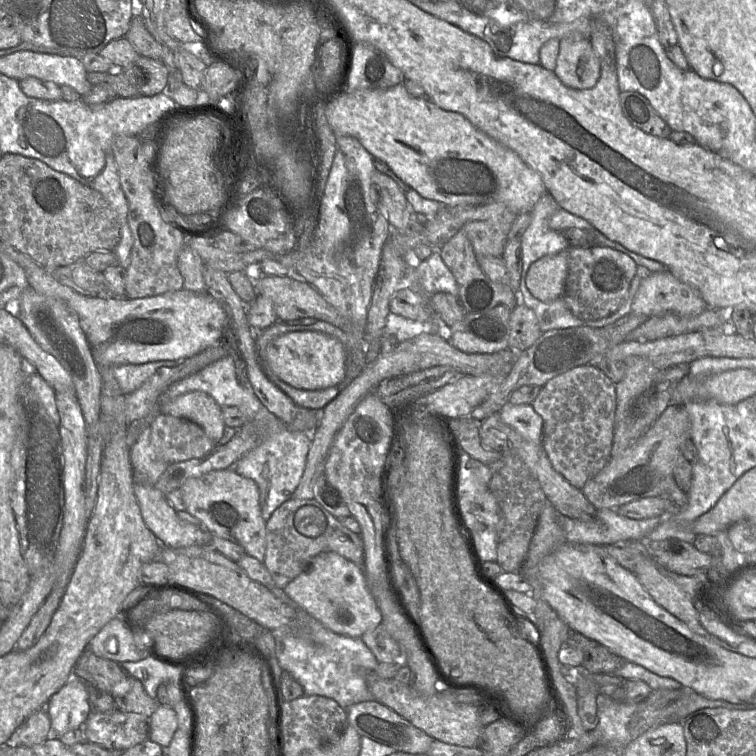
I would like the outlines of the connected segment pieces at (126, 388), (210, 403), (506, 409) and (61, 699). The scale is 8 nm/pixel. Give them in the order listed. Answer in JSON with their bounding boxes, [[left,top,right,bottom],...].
[[112,361,176,394],[160,391,226,444],[499,401,543,445],[47,678,91,738]]

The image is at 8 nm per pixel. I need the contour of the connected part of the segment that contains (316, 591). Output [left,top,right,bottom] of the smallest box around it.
[284,552,381,638]

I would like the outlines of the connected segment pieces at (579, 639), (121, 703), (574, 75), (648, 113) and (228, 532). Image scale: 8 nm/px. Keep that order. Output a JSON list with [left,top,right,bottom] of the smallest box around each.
[[564,629,625,674],[111,676,159,718],[553,39,601,90],[619,91,672,139],[180,467,266,563]]

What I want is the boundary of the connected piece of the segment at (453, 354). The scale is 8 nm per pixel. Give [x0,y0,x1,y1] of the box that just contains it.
[293,333,513,499]

